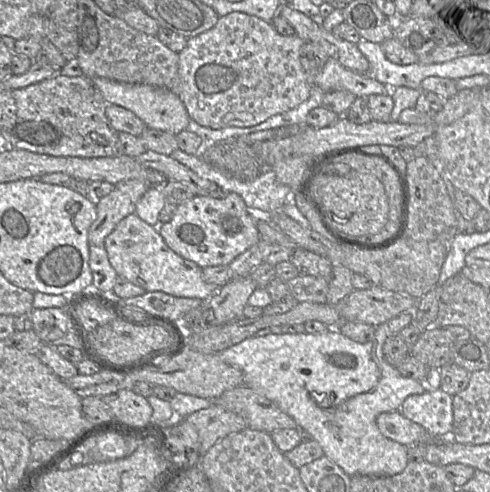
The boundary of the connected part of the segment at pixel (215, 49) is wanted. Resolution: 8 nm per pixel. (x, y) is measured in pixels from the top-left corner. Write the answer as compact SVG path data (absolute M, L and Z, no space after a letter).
M230 12L220 16L209 30L187 38L186 47L179 54L180 98L192 120L213 129L251 127L268 118L283 114L306 101L312 94L300 62L300 49L305 41L296 34L282 36L271 22L244 12Z

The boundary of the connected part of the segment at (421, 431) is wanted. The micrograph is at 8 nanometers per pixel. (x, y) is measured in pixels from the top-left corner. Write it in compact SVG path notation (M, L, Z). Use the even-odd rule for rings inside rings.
M399 411L379 414L376 424L385 437L406 447L434 440L444 440L433 438L423 427L404 417Z

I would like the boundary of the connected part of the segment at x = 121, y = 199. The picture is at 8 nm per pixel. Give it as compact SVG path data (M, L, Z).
M131 179L118 182L111 193L102 197L96 205L96 219L88 231L88 243L94 246L104 246L106 237L115 229L117 224L130 214L135 213L136 204L144 193L153 185L147 180Z

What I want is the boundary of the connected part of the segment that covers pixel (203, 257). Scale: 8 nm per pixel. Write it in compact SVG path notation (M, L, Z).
M230 194L223 198L196 195L183 201L172 219L159 224L157 231L170 249L201 268L229 265L260 240L255 219L249 214L244 200Z

